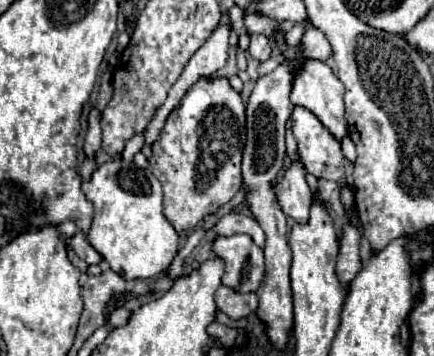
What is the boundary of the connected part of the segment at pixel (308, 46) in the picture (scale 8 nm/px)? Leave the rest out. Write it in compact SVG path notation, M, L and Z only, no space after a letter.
M310 28L304 34L302 52L306 58L318 58L318 60L328 60L332 56L328 38L322 34L322 30L316 30L316 28Z

